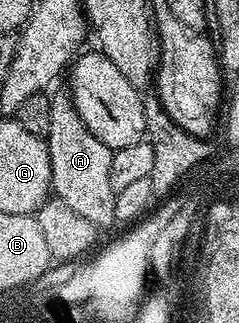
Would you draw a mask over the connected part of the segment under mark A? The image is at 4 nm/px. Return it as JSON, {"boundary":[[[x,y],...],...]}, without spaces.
{"boundary":[[[68,91],[54,95],[51,99],[51,130],[47,137],[49,157],[53,170],[52,191],[71,210],[83,214],[83,218],[91,216],[109,216],[115,214],[115,198],[111,186],[111,158],[114,149],[109,148],[79,118],[79,110],[73,104],[72,95]]]}

